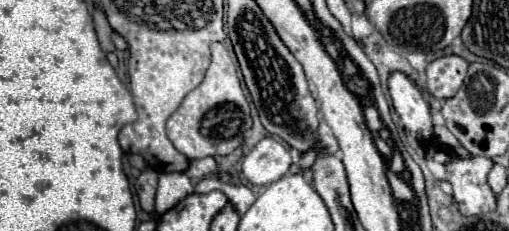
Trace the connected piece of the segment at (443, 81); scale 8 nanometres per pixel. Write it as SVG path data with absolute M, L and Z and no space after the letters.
M446 55L436 61L432 61L426 67L426 83L428 91L436 99L448 99L454 97L464 81L464 73L468 69L468 63L458 55Z

